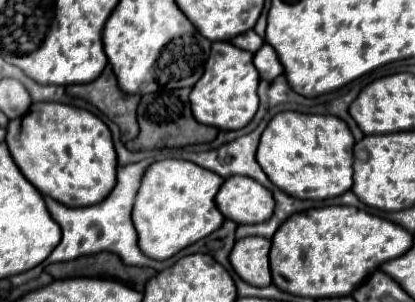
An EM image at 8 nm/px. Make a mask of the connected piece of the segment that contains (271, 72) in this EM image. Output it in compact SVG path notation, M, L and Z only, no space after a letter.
M264 43L254 53L254 65L256 65L258 73L260 73L260 79L264 79L264 81L274 81L282 73L280 59L278 59L276 51L268 43Z

